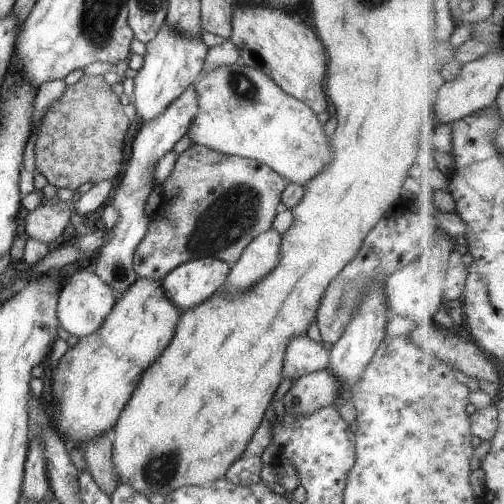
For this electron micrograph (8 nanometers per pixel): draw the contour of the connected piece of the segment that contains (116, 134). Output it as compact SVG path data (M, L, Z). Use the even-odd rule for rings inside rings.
M83 74L77 82L64 87L61 96L54 100L40 118L41 125L34 144L34 165L47 183L55 188L69 188L74 191L80 184L100 180L114 180L123 165L123 138L130 123L123 113L119 97L111 91L110 84L101 75Z

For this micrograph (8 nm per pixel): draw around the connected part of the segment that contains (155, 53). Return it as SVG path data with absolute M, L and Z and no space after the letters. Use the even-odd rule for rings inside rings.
M164 24L157 34L146 42L146 53L141 68L136 71L133 80L131 101L141 124L155 118L173 102L185 87L193 85L203 74L202 62L207 47L201 39L186 39Z

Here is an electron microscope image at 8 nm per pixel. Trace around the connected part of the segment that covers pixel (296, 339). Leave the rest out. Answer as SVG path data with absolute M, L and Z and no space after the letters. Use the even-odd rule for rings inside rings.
M305 334L291 337L284 350L282 376L295 382L300 376L325 369L328 351L322 343L314 342Z

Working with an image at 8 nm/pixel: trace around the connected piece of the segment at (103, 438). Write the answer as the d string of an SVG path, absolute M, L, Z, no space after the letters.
M111 430L83 443L84 461L92 479L109 498L118 483L118 478L110 459L112 451Z

